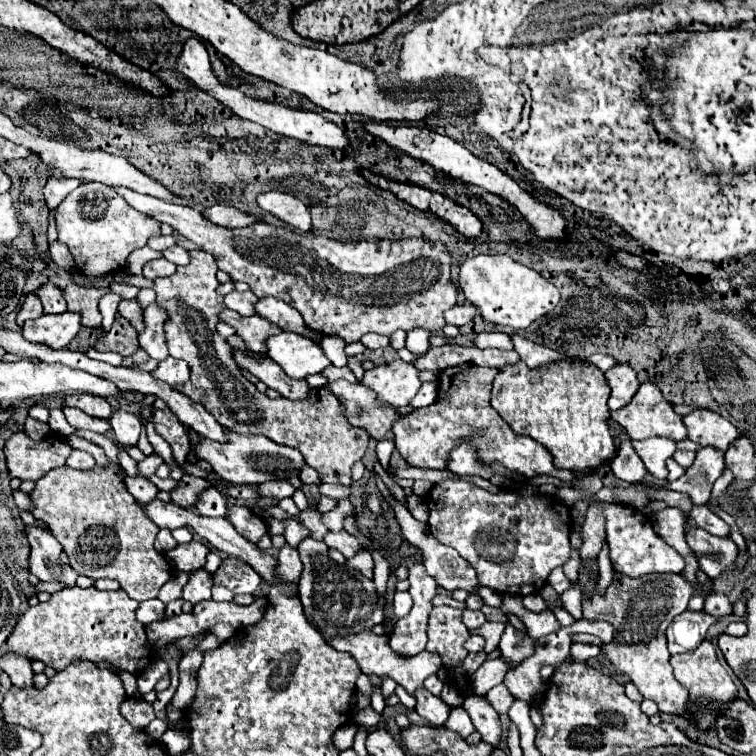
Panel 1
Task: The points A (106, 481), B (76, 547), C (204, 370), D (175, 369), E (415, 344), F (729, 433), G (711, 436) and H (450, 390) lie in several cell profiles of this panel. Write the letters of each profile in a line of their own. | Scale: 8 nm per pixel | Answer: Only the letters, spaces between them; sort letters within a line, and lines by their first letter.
A B
C
D
E
F G
H

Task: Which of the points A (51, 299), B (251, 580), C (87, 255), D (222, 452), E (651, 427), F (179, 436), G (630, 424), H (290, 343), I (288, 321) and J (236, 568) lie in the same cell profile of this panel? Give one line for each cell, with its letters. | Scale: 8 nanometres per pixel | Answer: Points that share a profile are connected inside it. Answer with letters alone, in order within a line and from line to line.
A
B J
C
D
E G
F
H
I

